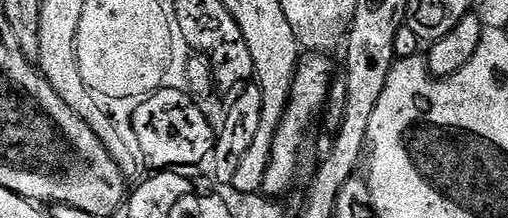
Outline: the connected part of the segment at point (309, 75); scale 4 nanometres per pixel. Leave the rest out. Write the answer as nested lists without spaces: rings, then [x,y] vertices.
[[[309,53],[297,64],[289,104],[285,107],[283,117],[279,121],[279,129],[273,138],[273,154],[269,157],[267,173],[263,173],[261,191],[266,196],[285,195],[297,183],[297,174],[301,171],[301,154],[309,143],[313,122],[318,122],[319,113],[324,111],[328,100],[330,78],[335,71],[335,67],[329,64],[329,59],[330,56],[325,53]]]

